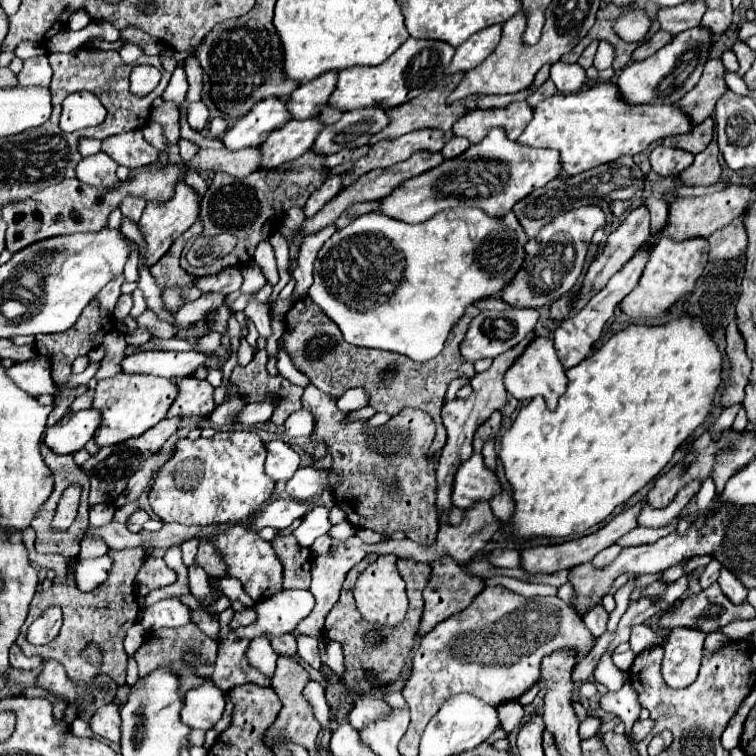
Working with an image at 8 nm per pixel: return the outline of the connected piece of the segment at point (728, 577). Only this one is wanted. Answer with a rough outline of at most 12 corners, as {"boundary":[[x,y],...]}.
{"boundary":[[721,567],[717,583],[733,603],[747,599],[739,577]]}

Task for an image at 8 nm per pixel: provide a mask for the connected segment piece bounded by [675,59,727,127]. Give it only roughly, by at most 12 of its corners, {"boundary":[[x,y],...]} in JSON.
{"boundary":[[721,59],[705,63],[699,83],[679,103],[691,127],[711,117],[727,89]]}

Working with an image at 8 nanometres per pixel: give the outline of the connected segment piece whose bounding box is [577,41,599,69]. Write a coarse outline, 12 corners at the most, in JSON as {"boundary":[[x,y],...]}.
{"boundary":[[593,43],[583,51],[579,63],[583,69],[589,69],[593,65],[597,45]]}

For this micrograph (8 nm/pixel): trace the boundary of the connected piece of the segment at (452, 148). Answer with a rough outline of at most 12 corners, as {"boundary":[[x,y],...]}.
{"boundary":[[451,139],[441,149],[445,159],[459,157],[469,141]]}

